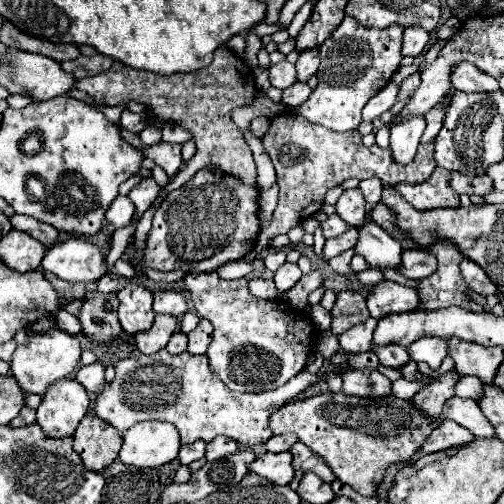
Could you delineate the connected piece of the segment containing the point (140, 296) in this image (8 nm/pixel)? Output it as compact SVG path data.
M128 284L118 292L120 324L128 336L148 330L154 322L152 292L140 284Z

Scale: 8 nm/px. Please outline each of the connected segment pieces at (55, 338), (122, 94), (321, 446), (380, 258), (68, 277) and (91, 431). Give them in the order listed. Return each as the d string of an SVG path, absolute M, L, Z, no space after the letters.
M56 328L56 334L38 334L36 338L32 338L28 344L20 344L14 354L12 354L12 374L16 376L16 380L20 382L20 386L24 388L24 392L32 392L42 396L48 386L60 378L66 378L80 362L80 344L74 336L70 336L68 332Z
M220 46L214 54L212 64L192 74L156 76L152 72L132 70L120 62L114 62L112 68L106 70L104 74L96 74L96 78L82 80L82 90L88 92L96 102L118 106L128 100L134 100L146 104L158 118L166 118L174 124L180 124L182 128L194 134L194 142L198 148L194 160L187 161L186 165L182 166L174 178L162 188L158 198L166 198L173 190L183 187L200 168L210 164L220 166L224 172L240 178L248 186L256 186L256 164L252 160L252 152L230 118L230 112L234 108L246 106L250 100L254 100L254 96L246 92L244 80L236 66L230 64L230 60L240 58L226 46Z
M338 392L288 402L272 414L270 426L274 434L294 432L300 442L324 458L338 480L350 484L362 496L374 496L386 468L408 462L422 448L432 430L440 426L440 420L422 414L410 400L396 396L352 398Z
M374 222L364 224L358 228L360 238L356 244L356 252L366 258L370 266L378 268L400 268L402 260L402 242L392 238L388 232L384 232Z
M70 238L46 252L42 266L66 282L96 282L108 274L102 250L84 240Z
M86 414L82 418L72 438L74 452L92 472L102 472L104 468L108 468L118 458L122 446L122 436L112 426L92 414Z

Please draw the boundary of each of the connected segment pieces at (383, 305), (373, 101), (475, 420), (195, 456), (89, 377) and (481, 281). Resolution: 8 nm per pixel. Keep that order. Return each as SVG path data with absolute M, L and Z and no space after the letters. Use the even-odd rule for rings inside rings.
M390 280L376 284L374 290L368 294L368 310L370 316L376 320L394 312L412 312L420 308L420 298L414 288L406 288Z
M390 82L382 92L376 92L376 94L368 100L368 104L364 106L364 110L362 110L362 118L364 118L366 122L372 122L372 120L378 118L382 112L390 110L390 108L394 106L394 102L396 102L398 88L400 88L398 84Z
M452 396L448 402L444 402L442 418L448 418L464 428L468 428L476 438L494 438L496 432L488 418L482 414L480 406L474 400Z
M198 440L194 444L182 446L180 448L180 454L178 454L178 460L180 460L180 464L186 464L188 466L190 462L204 458L204 452L206 452L206 444L202 440Z
M94 362L90 366L82 366L76 372L76 380L86 386L86 392L90 396L98 396L104 390L104 366L100 362Z
M464 258L460 262L460 274L464 278L464 282L468 284L470 290L482 294L482 296L488 296L488 294L496 294L496 286L490 282L490 278L486 276L486 272L476 266L476 262Z

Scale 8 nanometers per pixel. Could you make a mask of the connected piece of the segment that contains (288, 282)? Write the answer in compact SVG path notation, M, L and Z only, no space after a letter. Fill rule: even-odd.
M286 262L286 264L280 266L280 268L276 270L276 274L274 274L276 288L278 288L280 292L288 292L288 290L300 280L300 276L302 276L302 272L300 272L298 264L290 264L290 262Z

